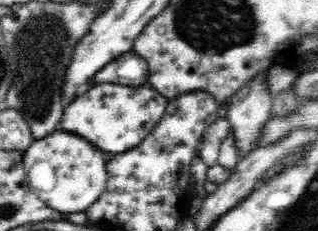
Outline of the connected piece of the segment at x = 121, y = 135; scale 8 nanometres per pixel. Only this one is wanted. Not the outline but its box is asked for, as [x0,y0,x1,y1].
[61,84,168,152]

